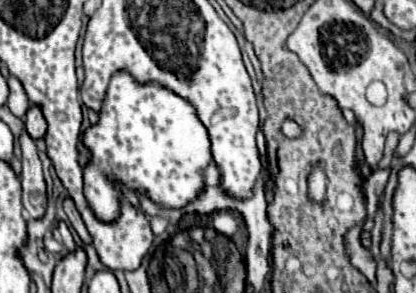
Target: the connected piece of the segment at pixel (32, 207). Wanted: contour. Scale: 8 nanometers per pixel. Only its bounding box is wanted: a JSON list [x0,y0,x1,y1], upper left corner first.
[20,131,46,217]

